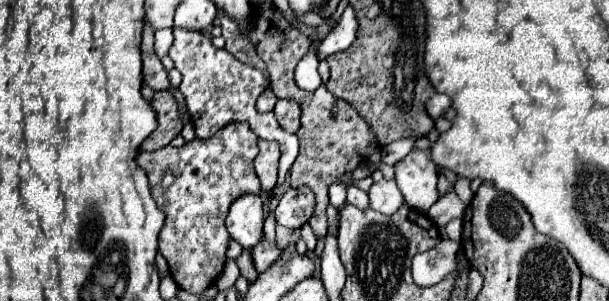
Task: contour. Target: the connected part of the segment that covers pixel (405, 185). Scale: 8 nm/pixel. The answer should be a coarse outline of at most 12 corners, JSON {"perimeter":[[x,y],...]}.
{"perimeter":[[428,150],[396,164],[410,208],[426,214],[438,200],[438,174]]}

